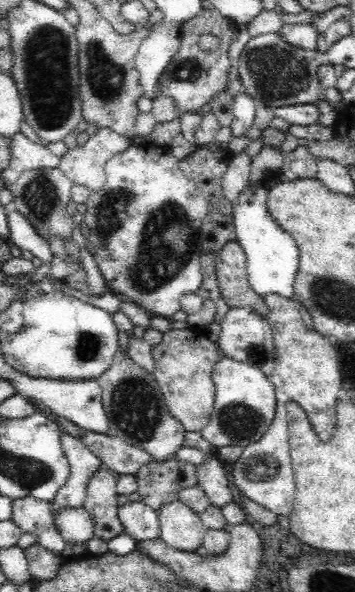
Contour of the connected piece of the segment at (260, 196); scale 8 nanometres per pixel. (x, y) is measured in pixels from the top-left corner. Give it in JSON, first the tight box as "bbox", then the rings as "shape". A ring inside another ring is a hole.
{"bbox":[233,170,298,298],"shape":[[[279,170],[267,171],[260,182],[248,182],[233,204],[236,241],[246,254],[249,285],[262,297],[268,293],[286,298],[296,296],[294,283],[298,272],[298,245],[295,238],[276,223],[267,206],[269,190],[281,180]]]}

